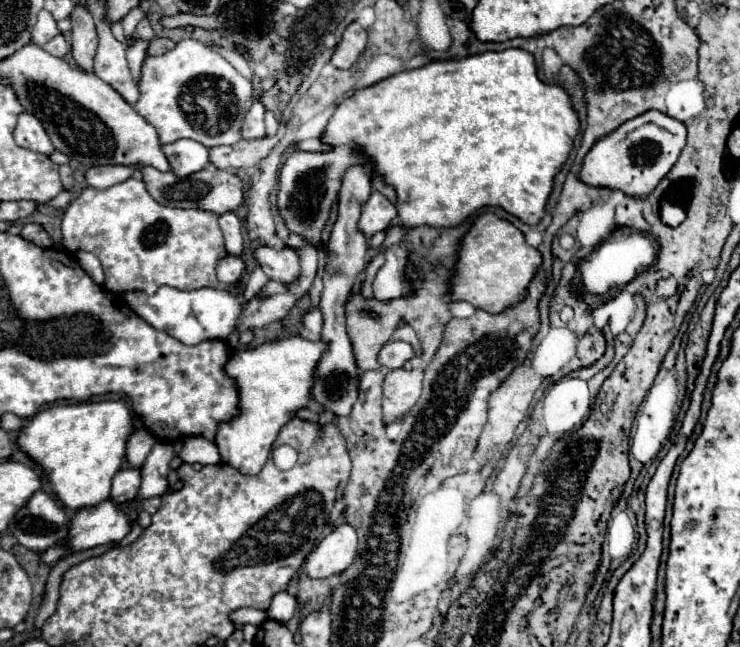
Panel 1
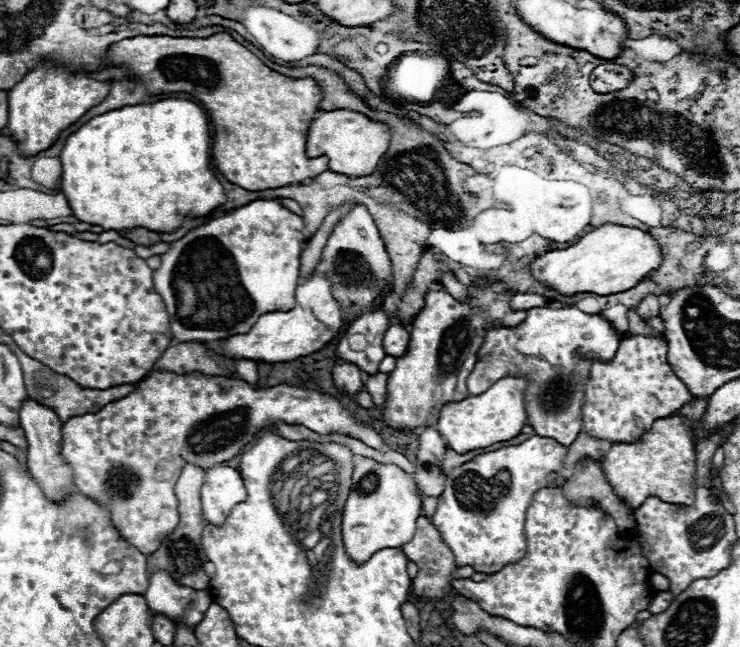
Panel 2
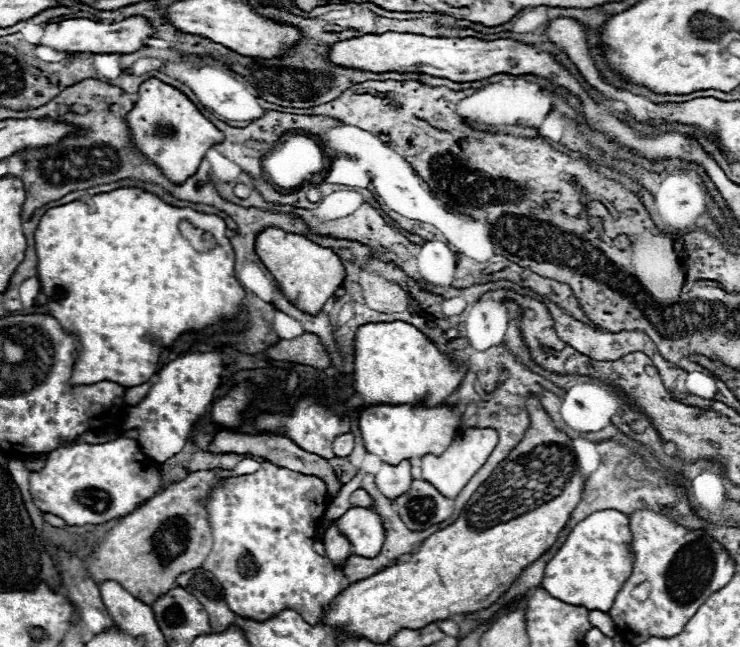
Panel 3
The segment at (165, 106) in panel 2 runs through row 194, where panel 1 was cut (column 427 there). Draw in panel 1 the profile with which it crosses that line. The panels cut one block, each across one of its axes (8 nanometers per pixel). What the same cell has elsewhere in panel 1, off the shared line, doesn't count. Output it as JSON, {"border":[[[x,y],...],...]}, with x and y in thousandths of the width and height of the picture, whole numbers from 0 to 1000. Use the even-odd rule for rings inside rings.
{"border":[[[686,74],[686,77],[678,77],[678,80],[654,80],[654,83],[630,87],[630,90],[589,93],[589,96],[584,96],[584,99],[576,99],[573,105],[562,105],[562,108],[549,108],[549,111],[532,114],[532,117],[527,117],[527,121],[522,121],[522,124],[516,124],[516,127],[511,127],[511,130],[505,130],[505,133],[489,136],[489,139],[484,139],[481,145],[476,145],[473,151],[462,155],[462,158],[457,161],[457,167],[451,170],[449,182],[443,185],[441,204],[438,204],[438,210],[435,210],[435,216],[438,216],[438,219],[443,219],[443,223],[449,223],[449,226],[451,226],[451,232],[449,232],[449,235],[411,235],[411,232],[400,232],[400,235],[397,235],[395,241],[389,241],[389,247],[384,250],[384,257],[381,257],[381,263],[378,263],[378,291],[376,291],[376,318],[378,318],[378,331],[381,331],[381,337],[386,340],[386,349],[389,349],[389,355],[392,355],[392,359],[405,362],[411,371],[416,371],[416,374],[422,374],[422,377],[427,377],[427,380],[432,383],[432,362],[435,362],[435,352],[438,352],[438,346],[441,346],[441,340],[443,340],[443,334],[446,334],[446,321],[449,321],[449,315],[451,315],[451,309],[454,309],[454,303],[457,303],[457,294],[459,294],[459,272],[465,269],[465,260],[470,260],[470,253],[476,253],[476,247],[492,247],[492,253],[495,253],[495,244],[492,244],[492,241],[484,241],[484,238],[478,238],[478,235],[476,235],[476,223],[489,223],[489,226],[495,229],[497,244],[505,244],[505,253],[508,253],[508,257],[505,257],[505,263],[508,263],[508,266],[514,266],[514,269],[519,269],[522,281],[524,281],[527,287],[532,287],[532,291],[535,291],[535,300],[538,300],[538,312],[535,312],[538,334],[535,334],[535,340],[530,340],[530,346],[543,346],[543,349],[551,349],[551,352],[562,352],[562,349],[570,349],[570,346],[576,346],[576,349],[586,349],[586,352],[614,352],[614,349],[622,349],[622,346],[624,346],[627,340],[632,340],[635,334],[641,334],[641,331],[643,331],[649,321],[654,321],[654,318],[676,318],[676,321],[681,321],[686,331],[692,331],[692,334],[703,337],[705,343],[711,343],[711,346],[716,346],[716,349],[724,349],[724,346],[735,337],[735,325],[738,325],[741,306],[743,306],[746,291],[749,291],[749,272],[757,266],[757,260],[759,260],[759,257],[762,257],[762,250],[768,247],[768,241],[770,241],[770,235],[773,235],[773,226],[776,226],[776,213],[781,210],[781,201],[784,201],[781,173],[778,173],[778,167],[776,167],[776,161],[773,161],[773,155],[770,155],[768,142],[765,142],[757,130],[738,130],[738,127],[732,127],[732,124],[727,121],[727,105],[724,105],[722,87],[719,87],[716,80],[711,80],[711,77],[703,77],[703,74]]]}

